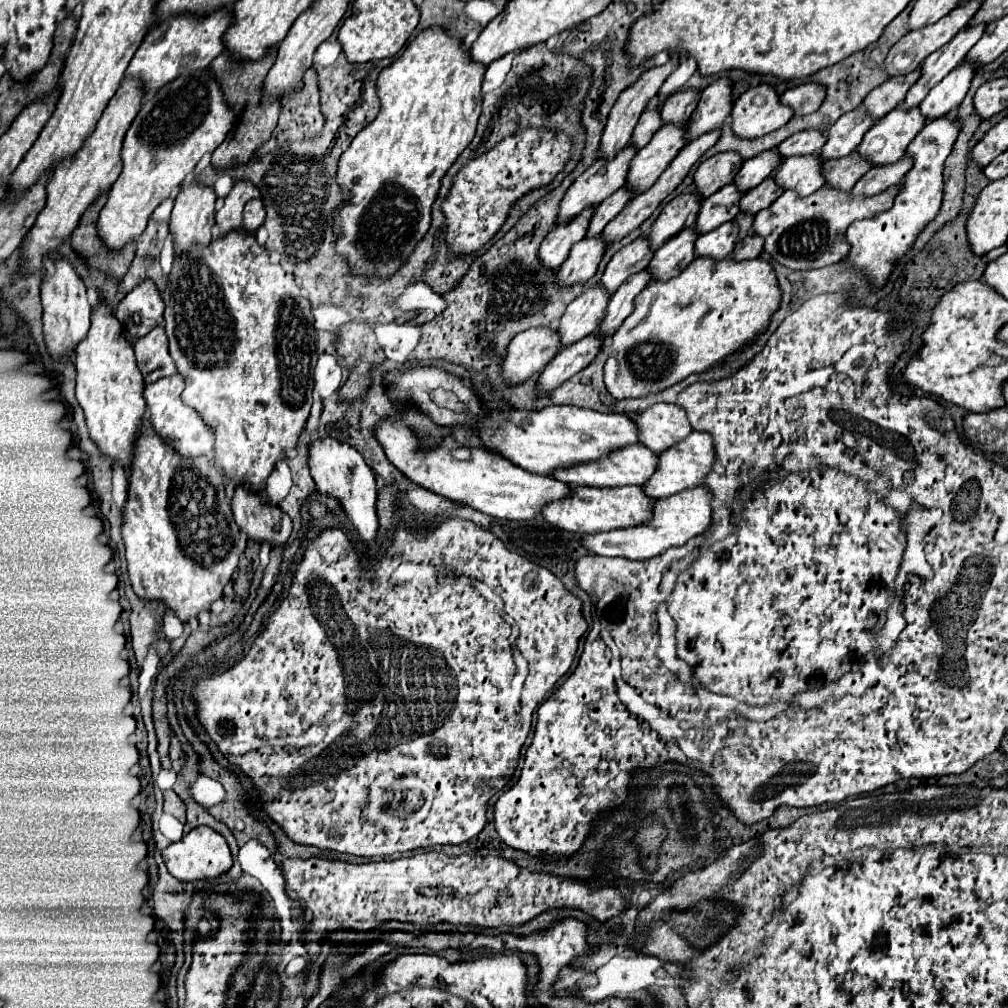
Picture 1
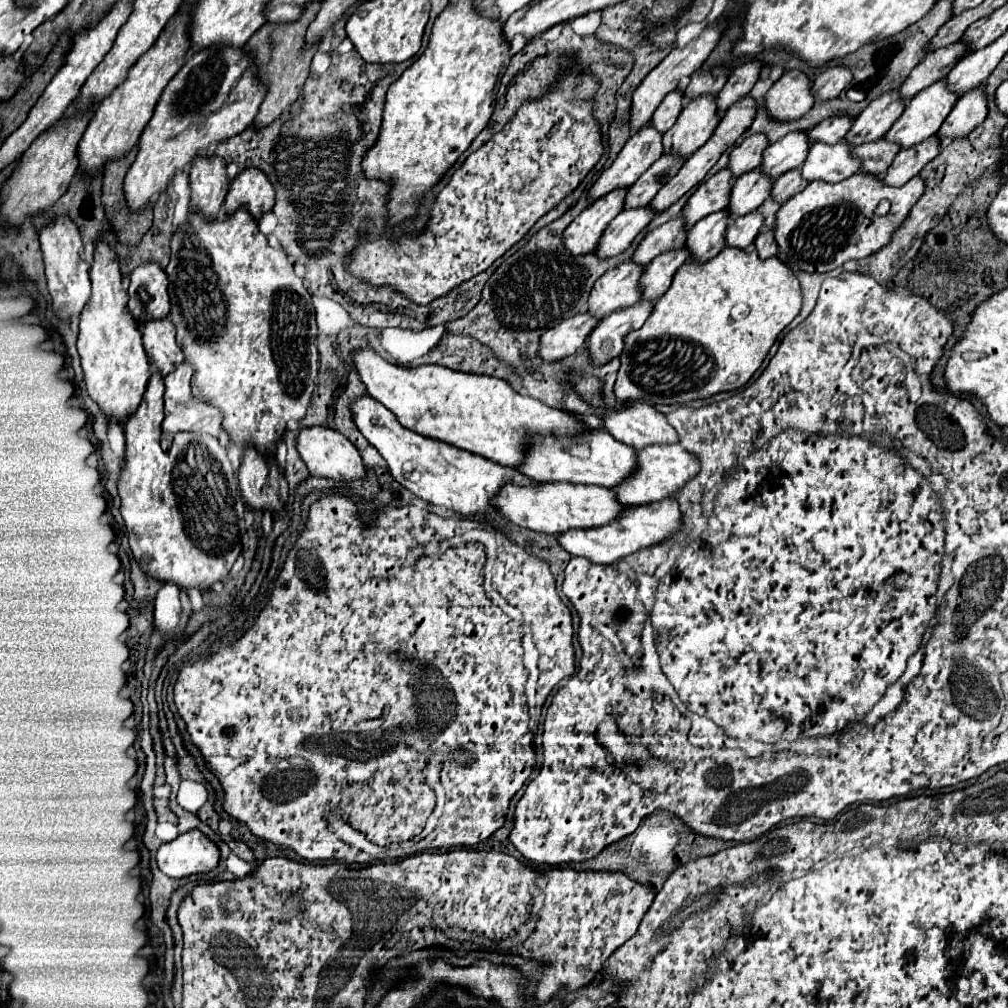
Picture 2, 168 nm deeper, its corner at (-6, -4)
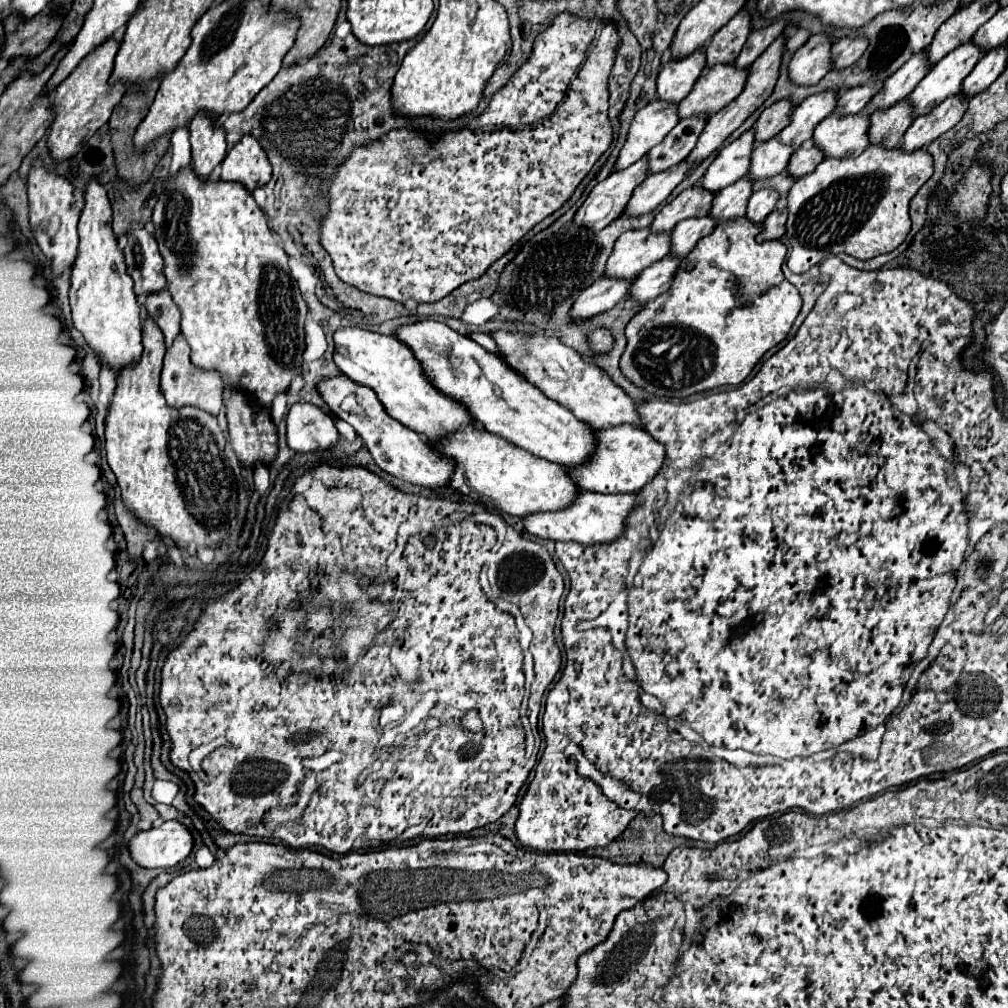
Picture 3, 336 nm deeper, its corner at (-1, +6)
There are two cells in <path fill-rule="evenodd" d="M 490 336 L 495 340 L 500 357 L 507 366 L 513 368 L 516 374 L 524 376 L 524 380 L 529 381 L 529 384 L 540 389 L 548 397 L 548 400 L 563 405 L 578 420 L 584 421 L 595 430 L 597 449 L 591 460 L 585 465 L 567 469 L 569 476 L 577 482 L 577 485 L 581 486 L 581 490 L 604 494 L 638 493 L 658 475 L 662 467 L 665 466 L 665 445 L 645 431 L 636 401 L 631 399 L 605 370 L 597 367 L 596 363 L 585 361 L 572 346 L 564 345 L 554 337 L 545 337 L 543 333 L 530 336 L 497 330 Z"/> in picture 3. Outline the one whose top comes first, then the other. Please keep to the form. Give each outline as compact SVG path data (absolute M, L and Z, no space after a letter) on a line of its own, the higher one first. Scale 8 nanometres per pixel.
M497 330L490 334L495 340L500 357L507 366L513 368L516 374L524 376L524 380L529 381L529 384L534 385L544 393L548 400L556 401L558 405L569 409L578 420L584 421L594 430L607 429L609 426L617 425L636 425L643 428L641 416L639 416L636 401L631 399L625 391L610 377L610 375L597 367L596 363L585 361L580 353L577 353L572 346L564 345L554 337L545 337L543 333L533 334L516 334L508 331Z
M636 425L609 426L595 430L597 449L585 465L568 468L569 476L581 490L604 494L638 493L658 475L665 465L665 445Z

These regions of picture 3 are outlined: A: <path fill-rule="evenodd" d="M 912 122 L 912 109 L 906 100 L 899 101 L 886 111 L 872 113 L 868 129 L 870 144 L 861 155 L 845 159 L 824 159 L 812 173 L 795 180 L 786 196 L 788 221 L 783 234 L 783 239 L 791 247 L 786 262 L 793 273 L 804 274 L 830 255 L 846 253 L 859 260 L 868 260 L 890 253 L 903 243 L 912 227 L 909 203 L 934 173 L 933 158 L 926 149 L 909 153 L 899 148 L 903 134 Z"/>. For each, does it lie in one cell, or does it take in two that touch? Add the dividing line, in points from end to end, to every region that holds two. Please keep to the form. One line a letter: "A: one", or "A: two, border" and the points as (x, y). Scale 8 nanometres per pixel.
A: two, border (870, 144), (883, 146), (887, 149), (898, 147)

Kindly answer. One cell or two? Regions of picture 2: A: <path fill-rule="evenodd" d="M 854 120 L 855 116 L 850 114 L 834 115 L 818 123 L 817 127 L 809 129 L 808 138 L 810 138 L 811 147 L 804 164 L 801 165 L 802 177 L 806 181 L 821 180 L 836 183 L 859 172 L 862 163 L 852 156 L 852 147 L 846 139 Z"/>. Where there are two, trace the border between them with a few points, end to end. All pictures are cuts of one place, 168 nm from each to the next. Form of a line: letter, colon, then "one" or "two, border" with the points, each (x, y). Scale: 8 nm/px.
A: two, border (845, 138), (832, 144), (820, 140), (816, 140), (811, 144)

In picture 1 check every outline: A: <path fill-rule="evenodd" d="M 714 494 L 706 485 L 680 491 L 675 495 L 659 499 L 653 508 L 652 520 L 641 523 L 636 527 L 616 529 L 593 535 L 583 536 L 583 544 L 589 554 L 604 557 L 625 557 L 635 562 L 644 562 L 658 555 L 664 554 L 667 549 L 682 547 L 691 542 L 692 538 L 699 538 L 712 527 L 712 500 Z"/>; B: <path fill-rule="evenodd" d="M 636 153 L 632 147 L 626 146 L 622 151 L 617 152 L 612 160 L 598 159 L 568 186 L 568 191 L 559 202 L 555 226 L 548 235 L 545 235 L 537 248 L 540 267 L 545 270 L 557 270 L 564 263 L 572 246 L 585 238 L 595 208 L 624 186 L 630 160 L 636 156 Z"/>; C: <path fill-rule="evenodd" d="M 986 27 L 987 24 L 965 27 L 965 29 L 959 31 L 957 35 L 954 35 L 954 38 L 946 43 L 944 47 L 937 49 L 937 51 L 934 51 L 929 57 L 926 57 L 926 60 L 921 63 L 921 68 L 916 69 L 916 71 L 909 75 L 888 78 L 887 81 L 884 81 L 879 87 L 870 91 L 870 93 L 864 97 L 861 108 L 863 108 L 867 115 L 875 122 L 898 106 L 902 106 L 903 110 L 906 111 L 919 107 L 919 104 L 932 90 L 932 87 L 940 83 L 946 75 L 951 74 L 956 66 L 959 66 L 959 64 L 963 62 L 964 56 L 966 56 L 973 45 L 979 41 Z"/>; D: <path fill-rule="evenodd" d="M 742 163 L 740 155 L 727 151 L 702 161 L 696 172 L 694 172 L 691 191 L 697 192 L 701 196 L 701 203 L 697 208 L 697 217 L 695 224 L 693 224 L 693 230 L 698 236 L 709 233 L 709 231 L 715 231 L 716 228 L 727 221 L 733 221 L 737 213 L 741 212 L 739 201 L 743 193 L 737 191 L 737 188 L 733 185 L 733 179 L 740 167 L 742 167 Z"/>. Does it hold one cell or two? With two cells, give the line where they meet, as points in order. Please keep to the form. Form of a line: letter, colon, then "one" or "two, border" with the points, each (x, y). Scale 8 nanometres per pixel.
A: one
B: two, border (594, 208), (586, 208), (567, 223), (555, 226)
C: two, border (920, 68), (919, 76), (907, 89), (901, 105)
D: two, border (732, 184), (728, 183), (712, 194), (701, 198)

